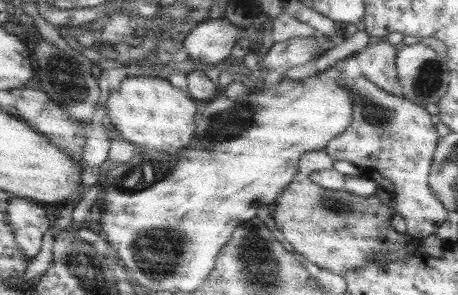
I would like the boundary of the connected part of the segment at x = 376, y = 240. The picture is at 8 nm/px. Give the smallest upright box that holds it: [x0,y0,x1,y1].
[273,179,410,276]

